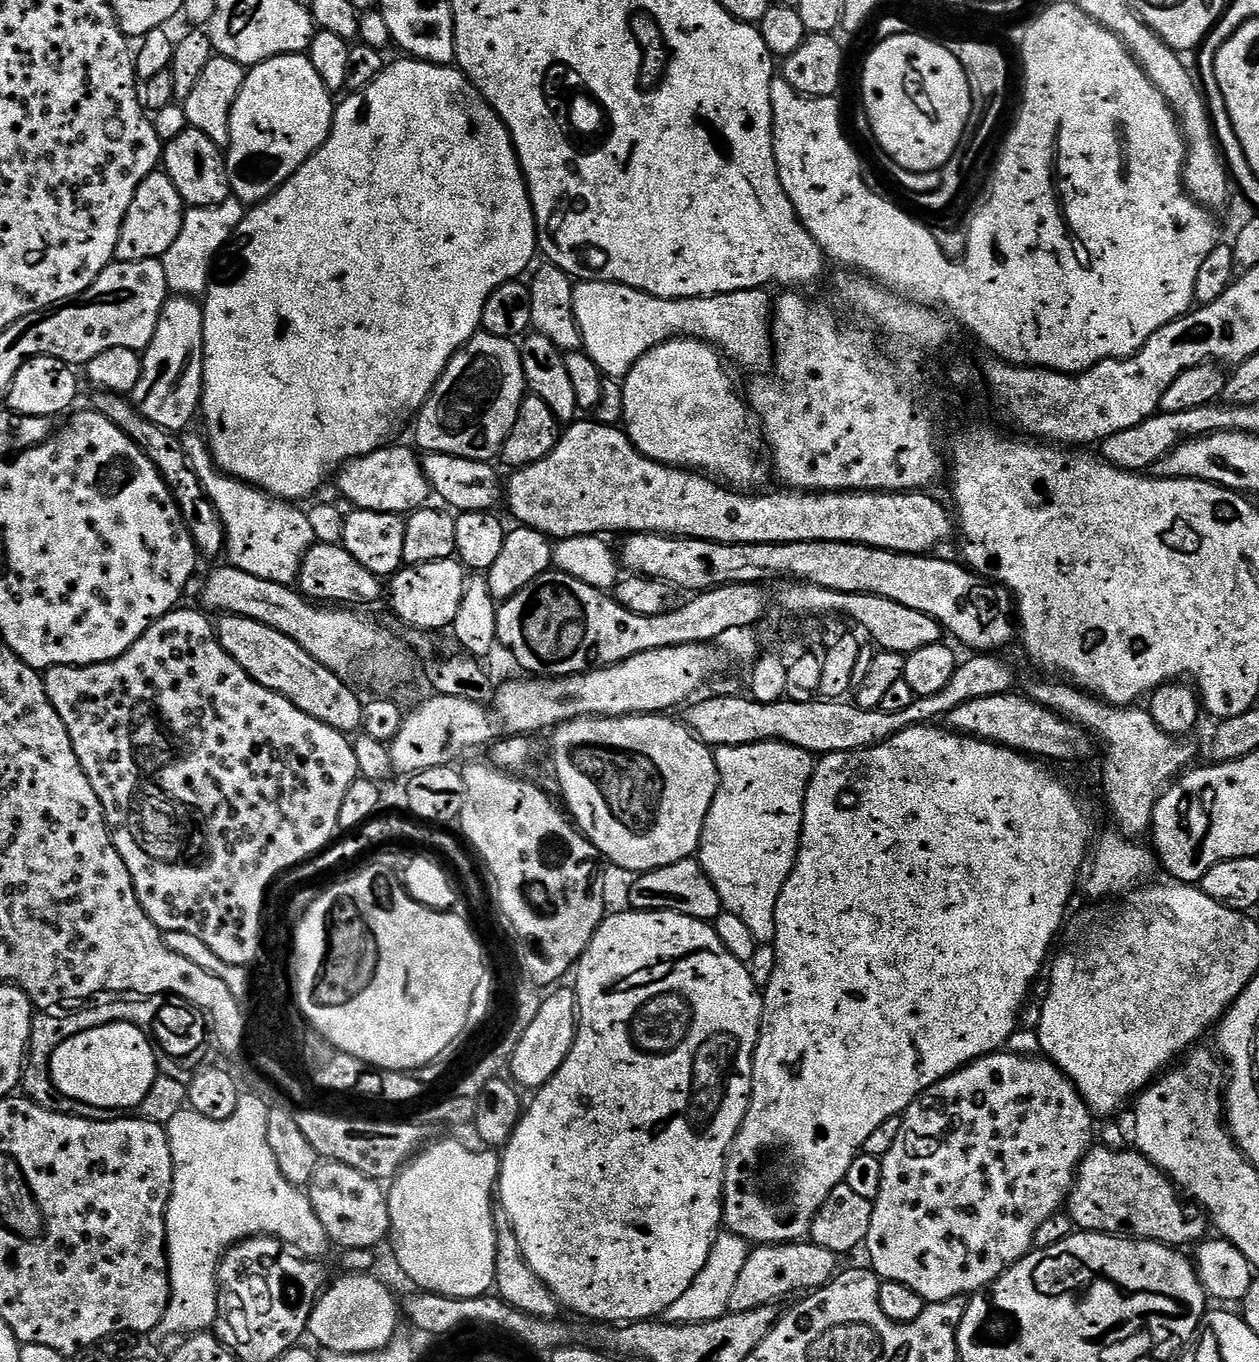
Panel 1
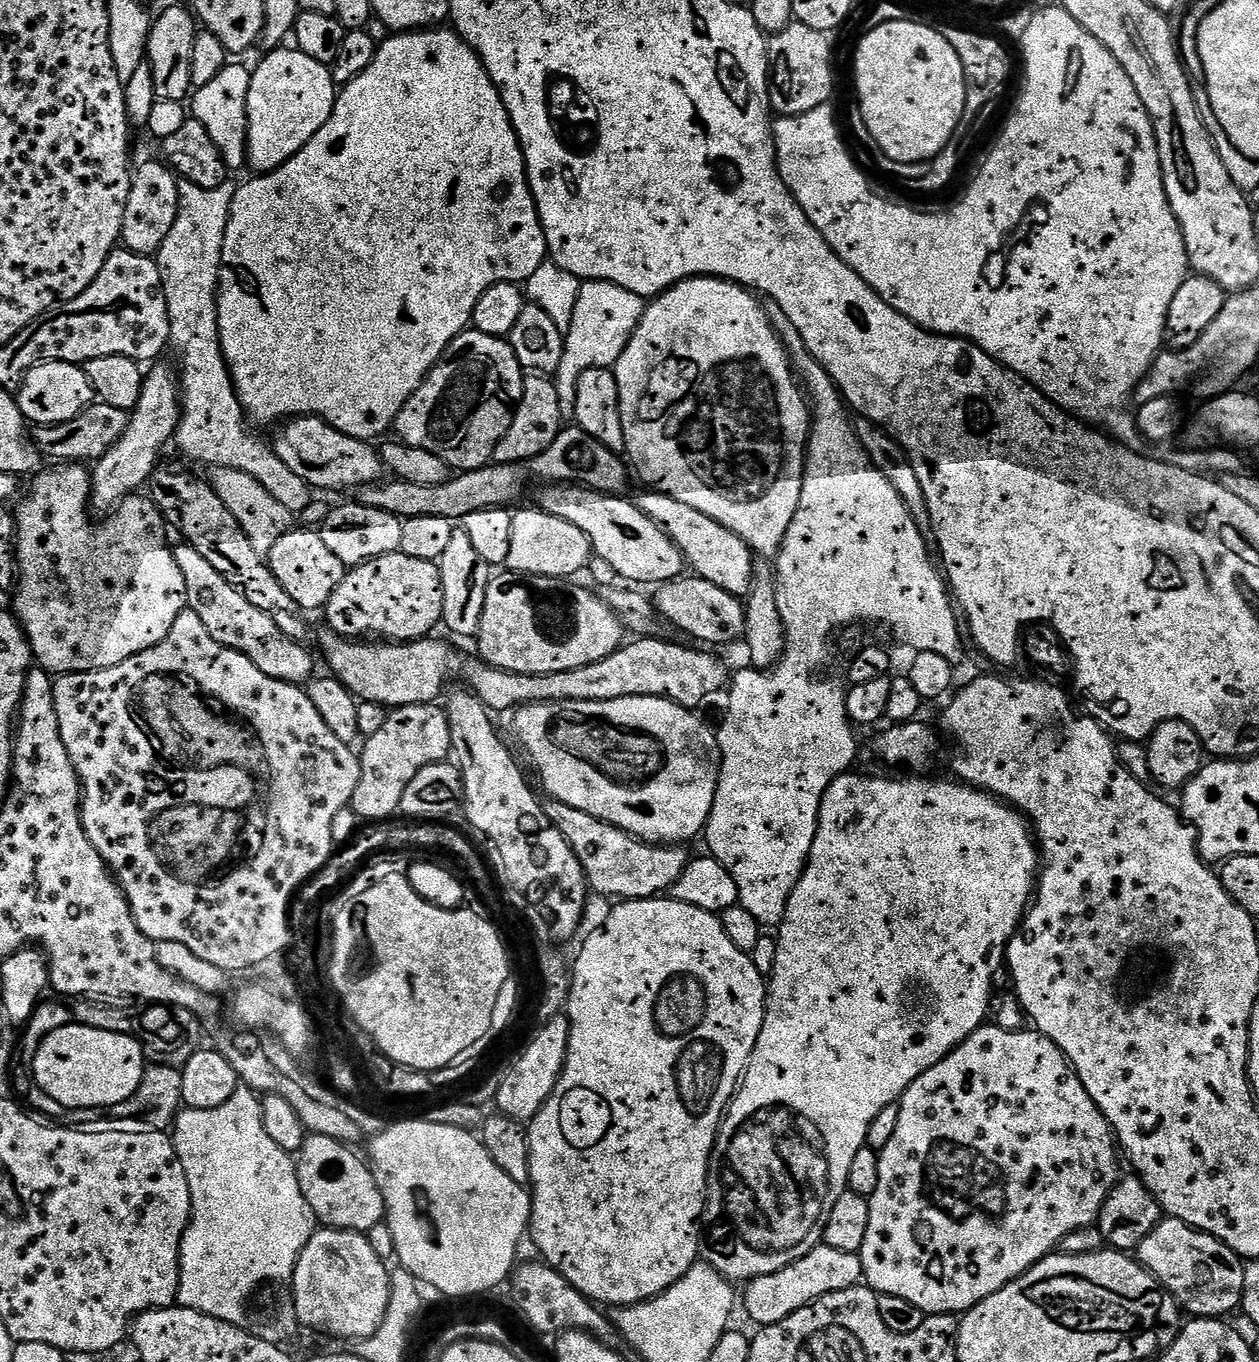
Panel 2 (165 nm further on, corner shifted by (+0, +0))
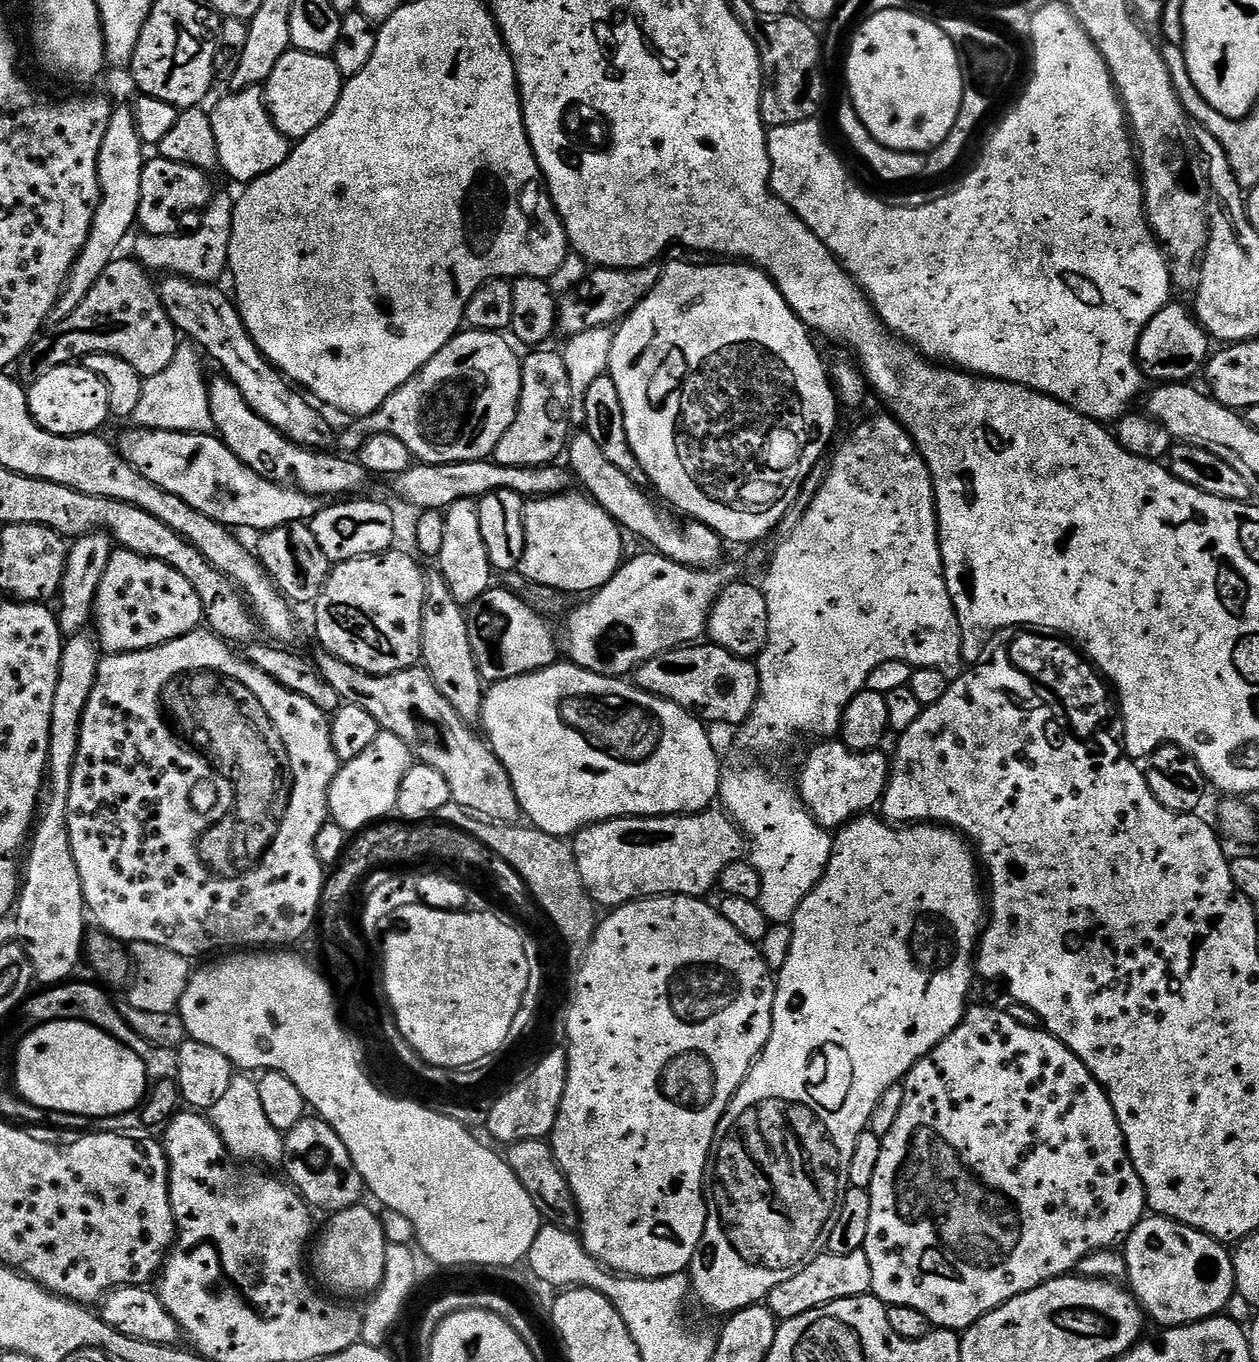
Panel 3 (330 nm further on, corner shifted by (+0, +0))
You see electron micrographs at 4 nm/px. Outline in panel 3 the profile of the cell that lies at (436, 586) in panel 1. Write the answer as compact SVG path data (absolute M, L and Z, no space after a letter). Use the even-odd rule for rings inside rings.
M396 551L339 561L329 571L320 597L314 602L319 647L375 676L415 668L421 659L426 572L416 565L415 555Z

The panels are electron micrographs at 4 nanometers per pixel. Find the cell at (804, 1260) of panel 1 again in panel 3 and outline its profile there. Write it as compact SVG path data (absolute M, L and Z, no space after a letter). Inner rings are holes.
M863 1250L854 1254L834 1254L825 1251L823 1256L814 1258L810 1266L798 1270L794 1278L774 1286L774 1290L770 1290L766 1298L766 1307L774 1313L777 1321L783 1322L790 1318L798 1318L835 1300L865 1295L871 1287L870 1258L866 1258Z

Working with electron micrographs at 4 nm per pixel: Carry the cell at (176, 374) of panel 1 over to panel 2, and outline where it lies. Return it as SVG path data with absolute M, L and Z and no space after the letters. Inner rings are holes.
M156 362L147 369L142 394L128 417L128 425L118 442L101 460L95 461L92 473L93 513L111 514L128 496L141 491L149 483L153 472L161 463L160 451L173 443L182 411L182 380L168 364ZM153 367L153 368L152 368ZM152 368L152 369L151 369ZM160 460L160 461L159 461Z

